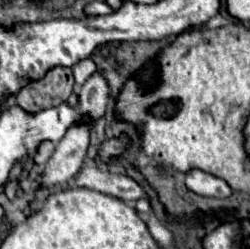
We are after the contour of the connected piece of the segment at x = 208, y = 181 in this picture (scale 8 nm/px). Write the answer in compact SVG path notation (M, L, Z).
M192 169L186 173L186 187L198 195L208 195L208 197L218 197L218 199L232 195L232 189L224 179L218 179L200 169Z

